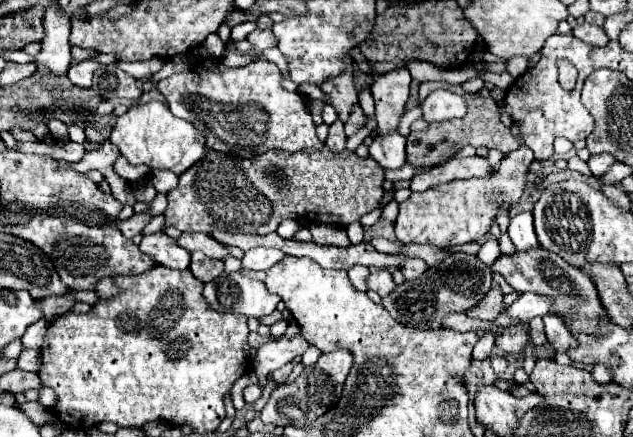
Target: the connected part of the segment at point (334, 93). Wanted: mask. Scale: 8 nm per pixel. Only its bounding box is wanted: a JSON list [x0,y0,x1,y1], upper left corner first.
[320,64,358,124]

